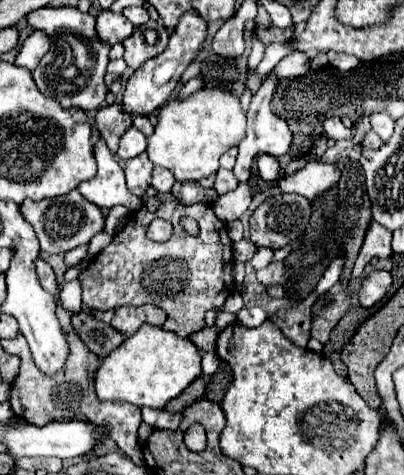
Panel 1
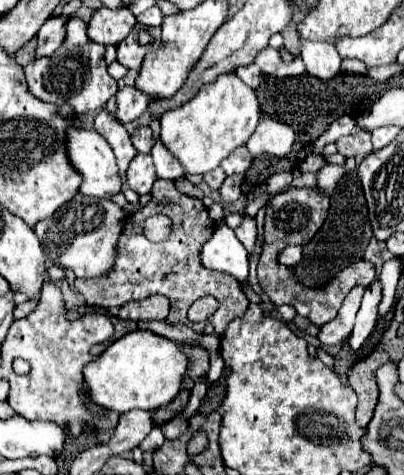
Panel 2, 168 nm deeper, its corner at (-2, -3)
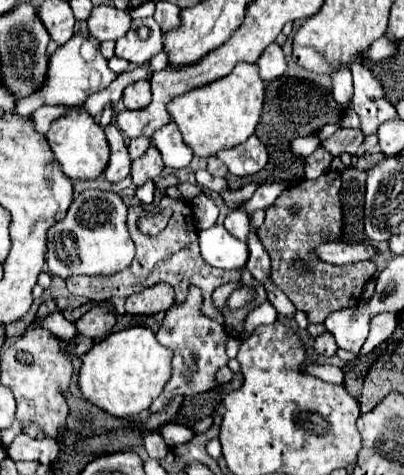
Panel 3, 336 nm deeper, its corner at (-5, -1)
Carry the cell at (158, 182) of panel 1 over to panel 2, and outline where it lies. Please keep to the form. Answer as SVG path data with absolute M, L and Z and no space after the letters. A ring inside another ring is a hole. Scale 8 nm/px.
M157 119L151 121L149 127L153 129L153 137L155 137L155 145L151 149L151 157L153 157L153 163L155 163L155 169L157 169L157 177L159 179L169 179L169 181L175 181L179 177L183 177L185 175L183 165L171 155L171 151L159 139L159 121Z

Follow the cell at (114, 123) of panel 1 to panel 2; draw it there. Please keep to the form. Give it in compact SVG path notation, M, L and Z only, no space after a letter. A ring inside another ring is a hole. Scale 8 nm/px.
M123 87L117 91L115 97L117 97L117 119L121 123L139 119L149 105L149 97L137 87Z

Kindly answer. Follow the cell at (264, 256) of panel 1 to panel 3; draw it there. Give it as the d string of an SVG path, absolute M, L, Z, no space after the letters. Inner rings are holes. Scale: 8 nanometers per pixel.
M322 243L318 245L318 249L314 249L314 253L332 265L344 265L344 263L352 263L352 261L364 261L370 259L376 251L372 247L368 247L366 243L360 245L346 245L346 243Z

